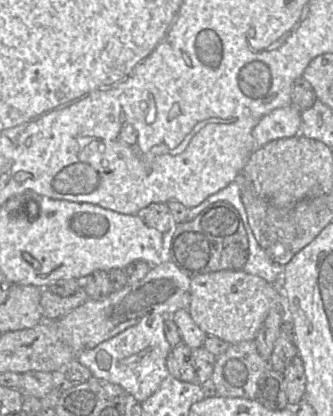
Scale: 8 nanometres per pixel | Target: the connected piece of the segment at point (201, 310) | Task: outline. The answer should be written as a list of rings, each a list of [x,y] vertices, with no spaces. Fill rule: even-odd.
[[[221,270],[197,275],[190,281],[190,304],[188,311],[195,324],[207,335],[217,337],[229,344],[255,340],[269,310],[282,304],[282,292],[276,283],[268,283],[263,278],[243,270]]]

